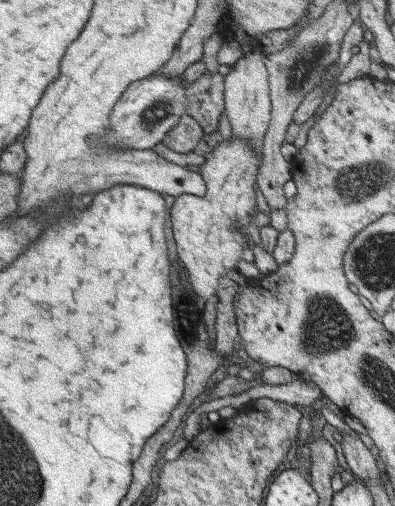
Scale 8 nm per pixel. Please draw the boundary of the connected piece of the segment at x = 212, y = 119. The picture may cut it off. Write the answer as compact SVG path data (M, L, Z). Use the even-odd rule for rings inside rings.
M206 71L187 87L187 98L189 98L187 114L199 122L205 134L213 134L219 130L219 118L223 110L222 75L219 72L211 75L209 71Z

